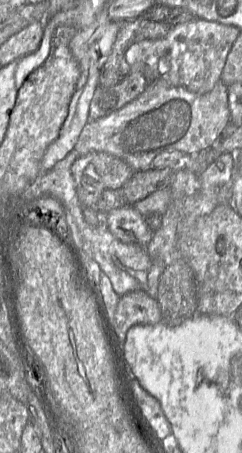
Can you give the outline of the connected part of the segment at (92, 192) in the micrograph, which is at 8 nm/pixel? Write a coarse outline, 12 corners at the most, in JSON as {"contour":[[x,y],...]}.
{"contour":[[105,152],[79,156],[71,171],[79,202],[95,207],[104,190],[134,174]]}

